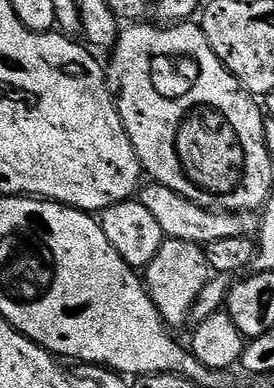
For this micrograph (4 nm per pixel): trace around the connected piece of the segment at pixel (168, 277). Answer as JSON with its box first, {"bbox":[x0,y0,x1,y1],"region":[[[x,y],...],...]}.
{"bbox":[145,240,212,326],"region":[[[164,240],[157,255],[153,255],[153,259],[145,267],[147,293],[153,299],[157,311],[163,316],[164,325],[186,326],[190,322],[193,303],[197,303],[205,283],[212,275],[204,246],[184,241]]]}

